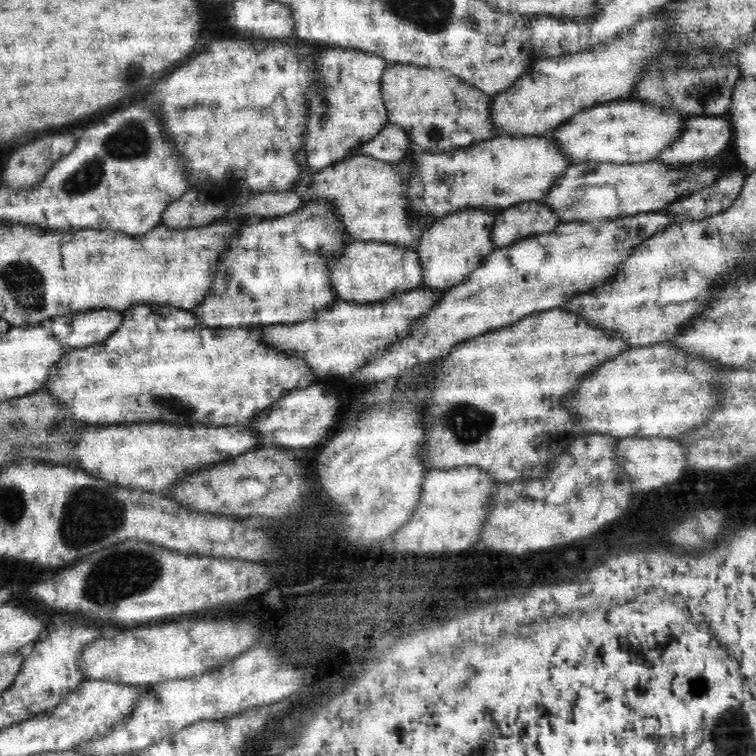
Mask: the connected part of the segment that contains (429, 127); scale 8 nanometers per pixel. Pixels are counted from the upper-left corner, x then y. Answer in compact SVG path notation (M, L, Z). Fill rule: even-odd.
M410 64L388 66L382 74L382 97L389 121L402 126L413 147L424 153L465 149L501 135L492 123L492 97L456 76L448 78L444 70Z

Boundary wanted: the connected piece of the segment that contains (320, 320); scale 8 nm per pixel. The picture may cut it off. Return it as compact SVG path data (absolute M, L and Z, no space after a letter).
M426 285L400 292L382 302L360 304L337 299L324 312L308 318L304 322L294 324L274 324L266 330L262 328L262 341L268 342L272 349L280 349L285 356L304 359L320 378L308 378L310 381L322 381L322 376L338 376L339 378L354 374L364 366L364 362L384 355L384 350L400 340L404 340L416 322L432 310L432 306L444 296L446 291L432 289Z

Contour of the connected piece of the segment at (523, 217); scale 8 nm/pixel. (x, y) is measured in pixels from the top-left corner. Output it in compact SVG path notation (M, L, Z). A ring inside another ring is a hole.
M524 201L503 209L492 224L492 244L501 249L523 238L552 232L560 223L558 214L542 201Z

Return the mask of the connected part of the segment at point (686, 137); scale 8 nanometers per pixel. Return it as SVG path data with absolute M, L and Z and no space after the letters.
M728 116L690 117L677 142L662 150L658 161L664 165L687 165L718 157L731 150L733 130Z

